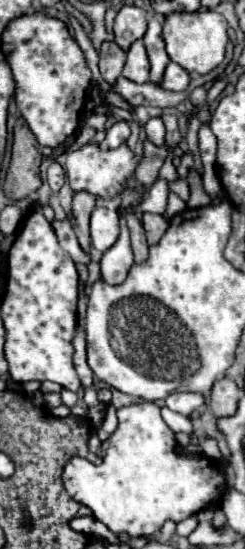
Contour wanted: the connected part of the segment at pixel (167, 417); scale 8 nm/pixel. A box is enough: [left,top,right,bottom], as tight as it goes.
[162,406,198,444]

